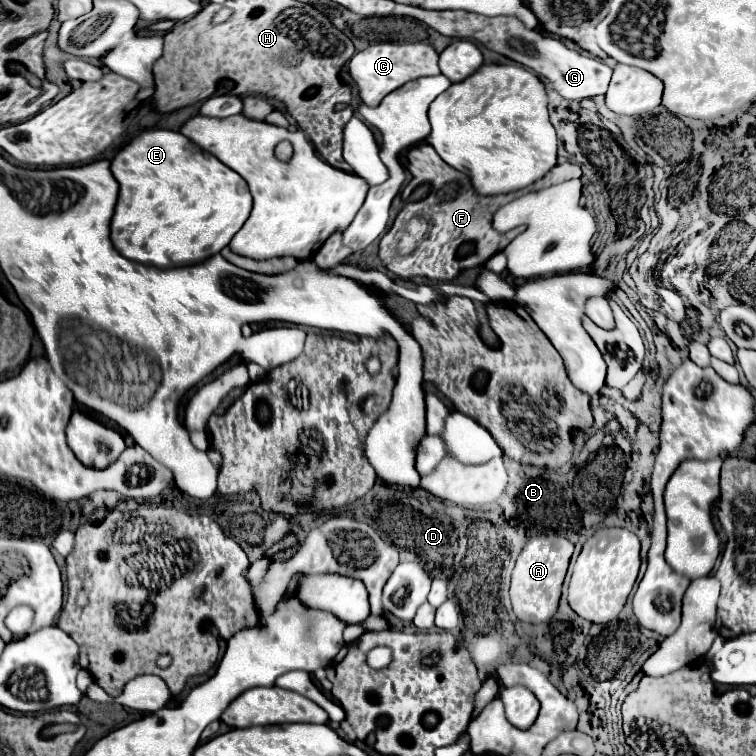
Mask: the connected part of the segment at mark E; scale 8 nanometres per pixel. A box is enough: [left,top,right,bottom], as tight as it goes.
[112,129,252,267]

